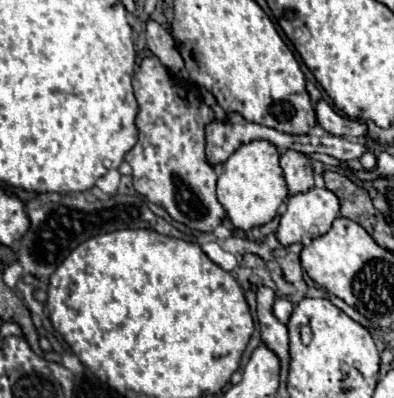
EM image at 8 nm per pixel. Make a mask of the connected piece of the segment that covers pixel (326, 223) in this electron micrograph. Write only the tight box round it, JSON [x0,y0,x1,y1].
[276,188,338,246]

